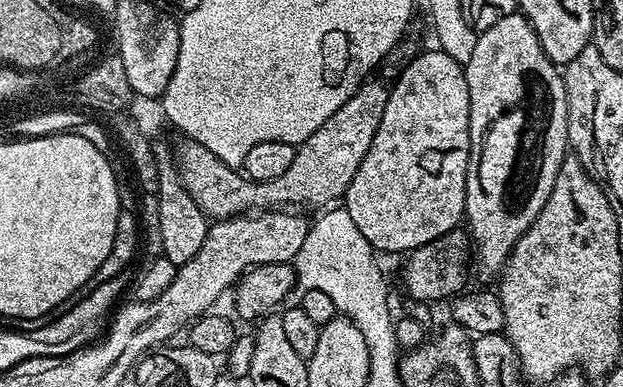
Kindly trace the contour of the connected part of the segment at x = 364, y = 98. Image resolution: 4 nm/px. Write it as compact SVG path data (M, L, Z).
M376 78L368 79L366 82L361 85L358 90L351 95L349 102L345 102L345 106L341 106L341 110L337 110L327 119L323 125L321 125L318 130L313 134L309 134L309 138L304 140L302 144L298 145L295 157L293 158L292 164L289 165L289 170L285 170L285 174L281 174L281 178L273 178L273 182L268 184L256 184L246 178L244 178L238 171L226 168L216 156L209 154L209 150L205 150L205 146L201 146L197 142L192 140L184 139L182 141L183 145L180 146L179 152L179 164L177 160L177 171L179 173L179 180L186 186L189 190L189 194L193 198L193 202L197 202L197 206L202 210L208 218L214 218L216 221L221 220L230 220L232 216L237 216L243 213L246 213L248 210L283 210L288 206L295 206L291 204L308 204L309 207L315 208L314 210L322 209L324 206L331 206L336 203L335 200L338 198L346 197L347 187L349 182L353 182L353 174L357 174L357 166L361 166L361 162L365 158L365 154L369 154L369 146L373 146L373 134L377 134L377 126L381 122L381 114L385 114L385 102L387 101L387 93L389 91L388 85L385 83L382 84L381 81L375 80Z

